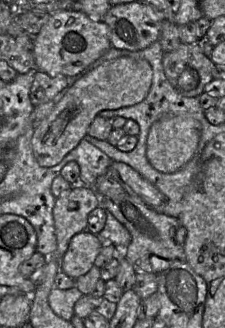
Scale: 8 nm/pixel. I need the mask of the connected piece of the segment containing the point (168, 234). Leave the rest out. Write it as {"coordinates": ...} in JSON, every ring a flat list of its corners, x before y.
{"coordinates":[[129,194,117,200,102,199,102,206,99,207,103,207,106,211,111,212,129,231,131,242,124,251,120,252,120,256,123,256,132,265,136,274,160,274,160,272,154,271,154,268,150,263,152,256,157,256,169,262,186,262,184,241,185,230,187,229,182,225,178,218,158,213,138,198,132,197]]}

